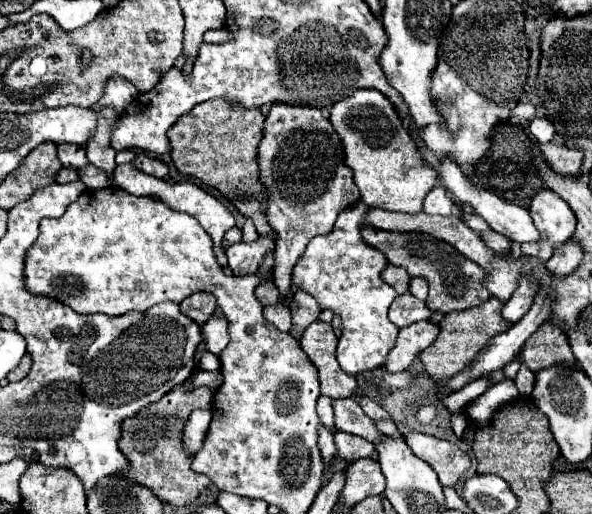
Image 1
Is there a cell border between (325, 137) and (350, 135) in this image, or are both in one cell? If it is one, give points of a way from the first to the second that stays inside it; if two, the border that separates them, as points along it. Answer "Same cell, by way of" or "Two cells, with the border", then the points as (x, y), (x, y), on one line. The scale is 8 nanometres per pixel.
Two cells, with the border (329, 117), (330, 124), (332, 124), (342, 141), (345, 163), (353, 172), (354, 182), (360, 190), (361, 201)

